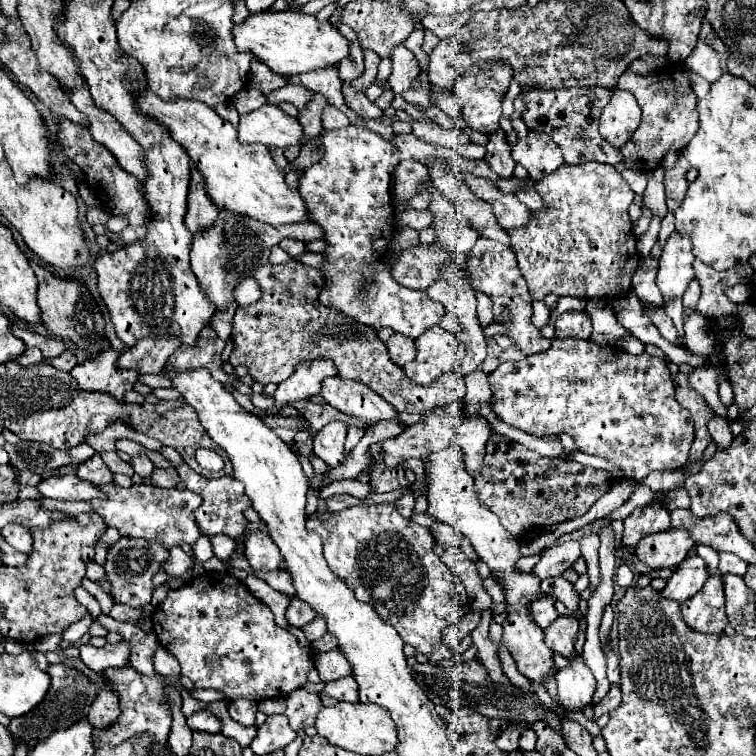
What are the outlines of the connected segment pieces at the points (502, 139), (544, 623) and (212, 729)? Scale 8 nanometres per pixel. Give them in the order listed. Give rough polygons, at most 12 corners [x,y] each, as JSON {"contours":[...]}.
{"contours":[[[504,131],[490,135],[486,163],[508,179],[514,173],[514,159]],[[554,597],[536,601],[530,617],[546,629],[558,617]],[[198,711],[188,717],[192,731],[218,733],[220,719],[210,711]]]}

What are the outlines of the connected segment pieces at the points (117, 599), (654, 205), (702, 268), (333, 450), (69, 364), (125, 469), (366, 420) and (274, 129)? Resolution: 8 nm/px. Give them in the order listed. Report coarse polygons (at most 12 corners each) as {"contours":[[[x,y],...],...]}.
{"contours":[[[122,537],[106,555],[110,597],[144,609],[168,551]],[[664,167],[648,173],[644,205],[664,219]],[[698,259],[695,277],[706,319],[736,313],[724,295],[736,283],[748,283],[750,263],[716,271]],[[346,423],[316,433],[314,453],[328,467],[344,463]],[[64,351],[50,365],[60,371],[72,371],[76,357]],[[114,451],[100,453],[112,473],[132,477],[134,469]],[[328,377],[320,395],[364,427],[398,421],[378,393],[360,381]],[[280,107],[240,117],[240,143],[286,149],[304,127]]]}

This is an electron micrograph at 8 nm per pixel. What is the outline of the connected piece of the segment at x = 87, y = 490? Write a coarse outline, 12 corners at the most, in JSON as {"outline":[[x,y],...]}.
{"outline":[[74,473],[42,479],[42,497],[90,501],[100,495],[92,483]]}

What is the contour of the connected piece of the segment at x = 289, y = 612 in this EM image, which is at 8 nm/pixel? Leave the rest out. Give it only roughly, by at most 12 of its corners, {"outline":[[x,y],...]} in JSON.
{"outline":[[292,599],[286,619],[304,627],[314,619],[314,611],[302,599]]}

